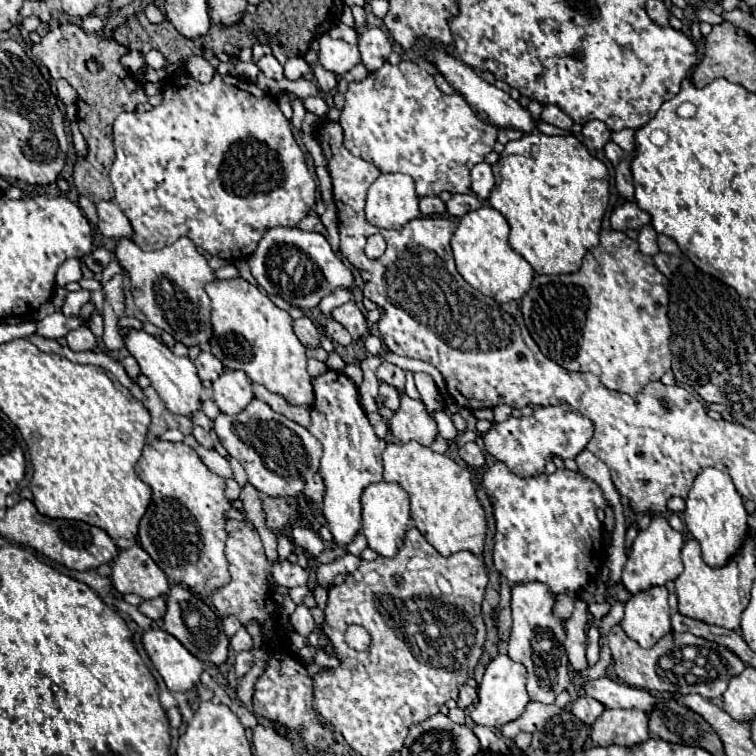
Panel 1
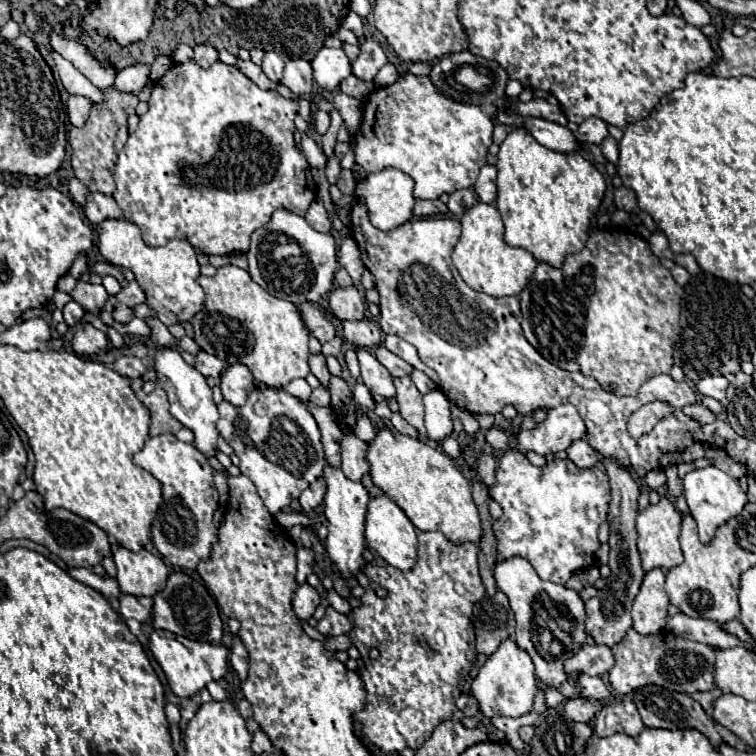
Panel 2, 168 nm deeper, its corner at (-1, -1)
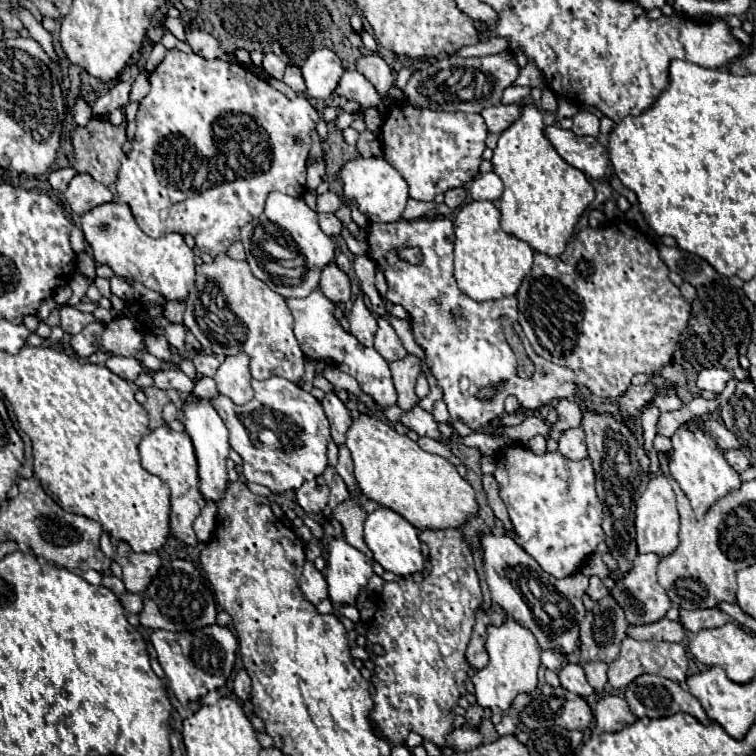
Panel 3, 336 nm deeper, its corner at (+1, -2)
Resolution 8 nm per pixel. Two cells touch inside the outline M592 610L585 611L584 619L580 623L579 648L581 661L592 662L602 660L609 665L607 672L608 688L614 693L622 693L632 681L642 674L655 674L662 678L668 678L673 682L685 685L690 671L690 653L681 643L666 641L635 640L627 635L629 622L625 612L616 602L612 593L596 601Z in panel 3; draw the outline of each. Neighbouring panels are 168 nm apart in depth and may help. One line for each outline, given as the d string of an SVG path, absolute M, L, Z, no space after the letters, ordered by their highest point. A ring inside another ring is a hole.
M612 593L596 602L580 623L581 661L602 660L610 665L619 656L629 622Z
M626 635L626 638L622 640L618 658L609 665L607 672L608 688L611 689L612 686L614 688L612 692L622 693L632 681L636 680L638 676L642 676L642 674L655 674L655 676L668 678L668 680L679 682L684 686L688 675L692 674L690 671L690 657L690 653L684 644L635 640L635 638Z

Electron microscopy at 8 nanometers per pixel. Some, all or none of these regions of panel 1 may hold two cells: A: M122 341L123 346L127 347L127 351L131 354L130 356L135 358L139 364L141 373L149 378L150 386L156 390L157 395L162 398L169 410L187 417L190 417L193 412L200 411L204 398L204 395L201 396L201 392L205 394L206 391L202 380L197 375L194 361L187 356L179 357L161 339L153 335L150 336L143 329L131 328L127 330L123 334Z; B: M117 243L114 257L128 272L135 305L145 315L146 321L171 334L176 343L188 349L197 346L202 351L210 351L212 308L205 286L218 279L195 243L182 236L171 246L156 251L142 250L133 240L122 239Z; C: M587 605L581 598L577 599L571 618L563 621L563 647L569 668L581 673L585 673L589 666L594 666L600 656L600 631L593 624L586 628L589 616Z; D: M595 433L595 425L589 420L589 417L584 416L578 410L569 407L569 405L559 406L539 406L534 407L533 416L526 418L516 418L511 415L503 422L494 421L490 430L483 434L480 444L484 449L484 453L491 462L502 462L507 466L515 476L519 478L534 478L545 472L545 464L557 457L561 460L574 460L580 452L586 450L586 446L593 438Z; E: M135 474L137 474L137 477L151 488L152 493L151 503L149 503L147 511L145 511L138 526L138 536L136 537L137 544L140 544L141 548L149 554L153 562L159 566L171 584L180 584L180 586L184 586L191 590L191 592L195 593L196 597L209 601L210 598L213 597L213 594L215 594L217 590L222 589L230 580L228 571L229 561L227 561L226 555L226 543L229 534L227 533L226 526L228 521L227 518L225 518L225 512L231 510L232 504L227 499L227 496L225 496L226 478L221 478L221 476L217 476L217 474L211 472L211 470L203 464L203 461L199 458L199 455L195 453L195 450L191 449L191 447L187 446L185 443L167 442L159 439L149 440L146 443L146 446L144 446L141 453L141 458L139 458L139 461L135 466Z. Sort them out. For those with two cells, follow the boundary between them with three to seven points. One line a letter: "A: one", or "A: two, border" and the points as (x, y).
A: one
B: one
C: two, border (587, 628), (585, 631), (587, 643), (584, 649), (584, 656), (588, 666)
D: one
E: one

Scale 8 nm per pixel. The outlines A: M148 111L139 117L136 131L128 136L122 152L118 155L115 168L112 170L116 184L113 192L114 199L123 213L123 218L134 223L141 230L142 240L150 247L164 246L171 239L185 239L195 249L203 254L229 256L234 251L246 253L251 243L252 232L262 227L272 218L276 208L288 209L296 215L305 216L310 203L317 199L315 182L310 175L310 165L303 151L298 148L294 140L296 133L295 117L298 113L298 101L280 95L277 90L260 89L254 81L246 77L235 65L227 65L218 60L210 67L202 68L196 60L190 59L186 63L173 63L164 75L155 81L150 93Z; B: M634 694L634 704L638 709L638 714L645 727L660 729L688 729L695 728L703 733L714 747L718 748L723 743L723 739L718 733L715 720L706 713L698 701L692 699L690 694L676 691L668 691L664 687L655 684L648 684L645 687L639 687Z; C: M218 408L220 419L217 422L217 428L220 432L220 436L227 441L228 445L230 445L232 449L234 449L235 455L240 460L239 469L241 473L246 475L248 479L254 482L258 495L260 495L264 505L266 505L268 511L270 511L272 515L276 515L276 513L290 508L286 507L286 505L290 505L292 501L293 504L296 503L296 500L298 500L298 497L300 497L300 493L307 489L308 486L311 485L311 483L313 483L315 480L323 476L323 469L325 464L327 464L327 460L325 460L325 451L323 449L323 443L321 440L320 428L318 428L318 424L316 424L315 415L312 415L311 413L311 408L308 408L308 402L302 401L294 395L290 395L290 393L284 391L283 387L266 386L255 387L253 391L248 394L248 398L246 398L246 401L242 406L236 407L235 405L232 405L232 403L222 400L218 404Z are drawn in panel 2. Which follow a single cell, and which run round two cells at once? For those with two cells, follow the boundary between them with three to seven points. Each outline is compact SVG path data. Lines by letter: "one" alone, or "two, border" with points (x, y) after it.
A: one
B: one
C: one

